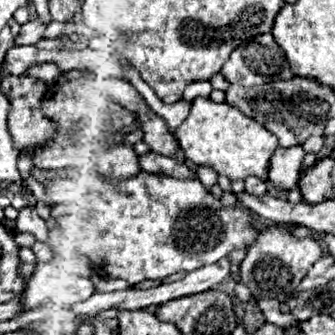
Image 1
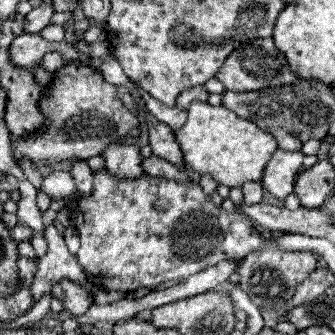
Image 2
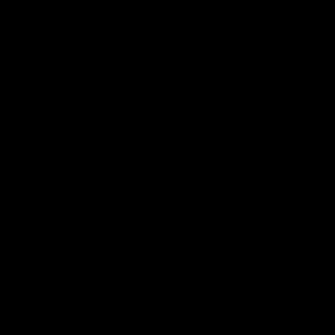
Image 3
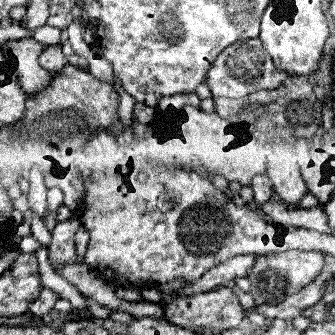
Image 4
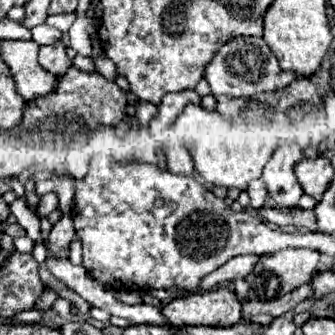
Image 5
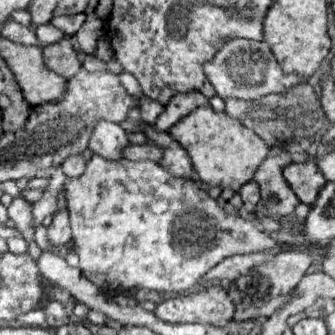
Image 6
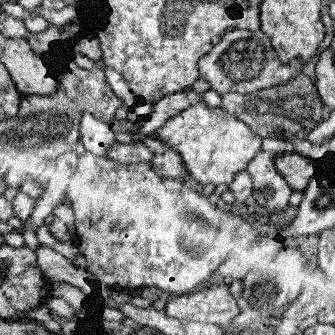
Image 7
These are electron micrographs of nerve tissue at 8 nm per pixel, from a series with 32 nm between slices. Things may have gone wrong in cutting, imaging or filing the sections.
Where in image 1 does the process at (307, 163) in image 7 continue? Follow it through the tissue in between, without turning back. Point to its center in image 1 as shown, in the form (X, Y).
(321, 183)

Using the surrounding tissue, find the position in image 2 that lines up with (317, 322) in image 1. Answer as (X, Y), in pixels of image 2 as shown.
(315, 333)

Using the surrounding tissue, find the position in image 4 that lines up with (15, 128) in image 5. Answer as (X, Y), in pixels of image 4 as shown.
(13, 122)

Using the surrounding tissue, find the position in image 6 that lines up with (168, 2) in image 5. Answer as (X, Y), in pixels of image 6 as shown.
(173, 5)

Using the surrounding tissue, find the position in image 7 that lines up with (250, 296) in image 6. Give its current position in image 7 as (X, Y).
(257, 298)

